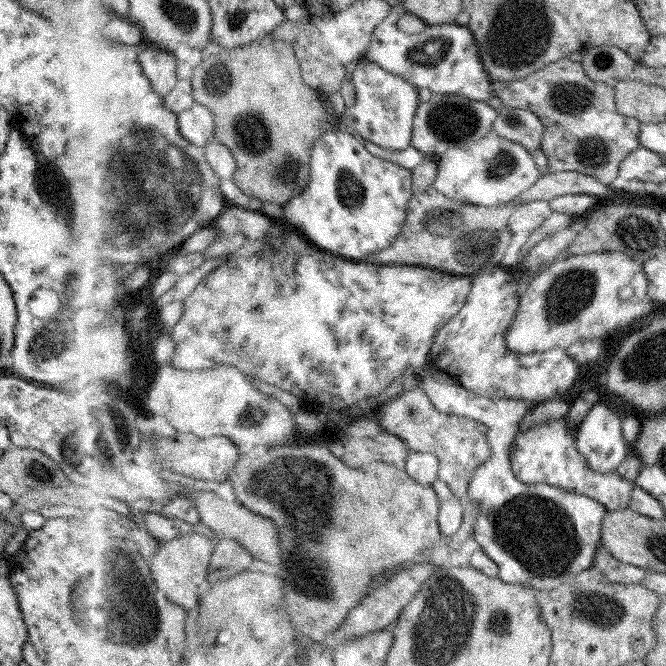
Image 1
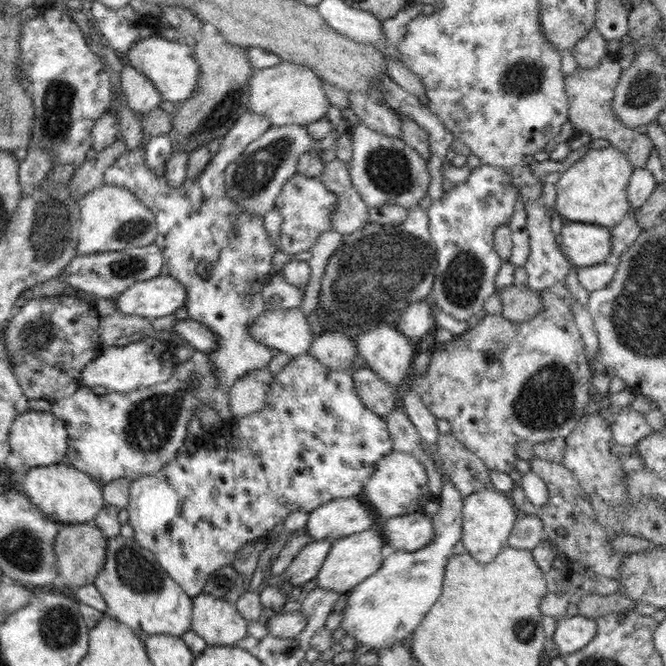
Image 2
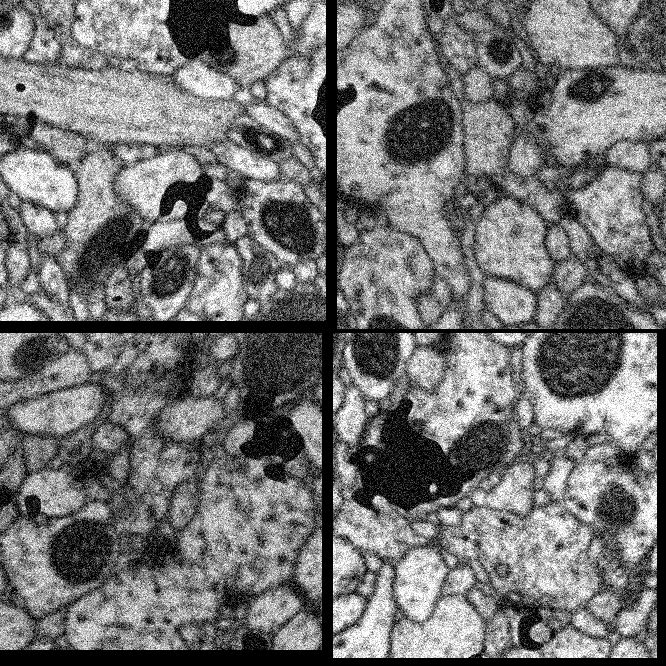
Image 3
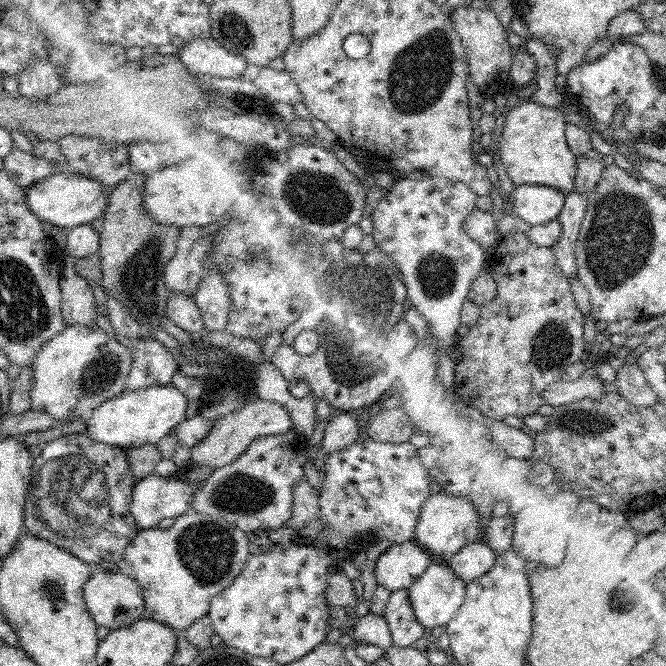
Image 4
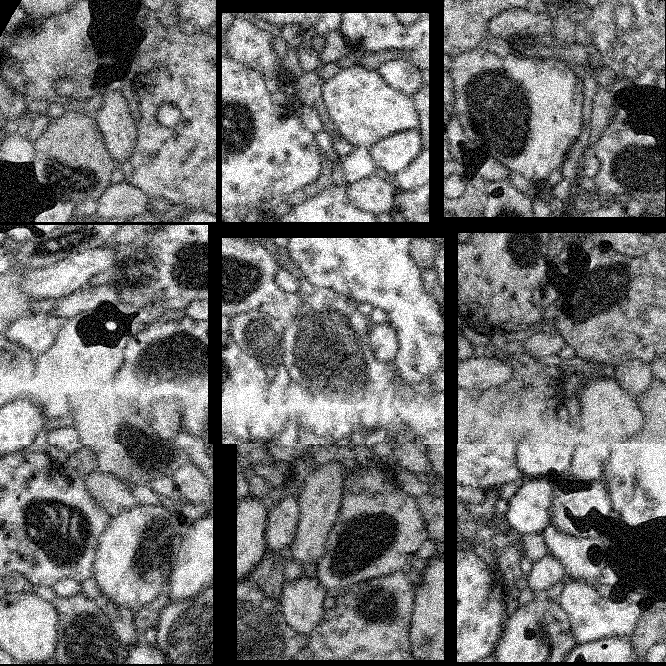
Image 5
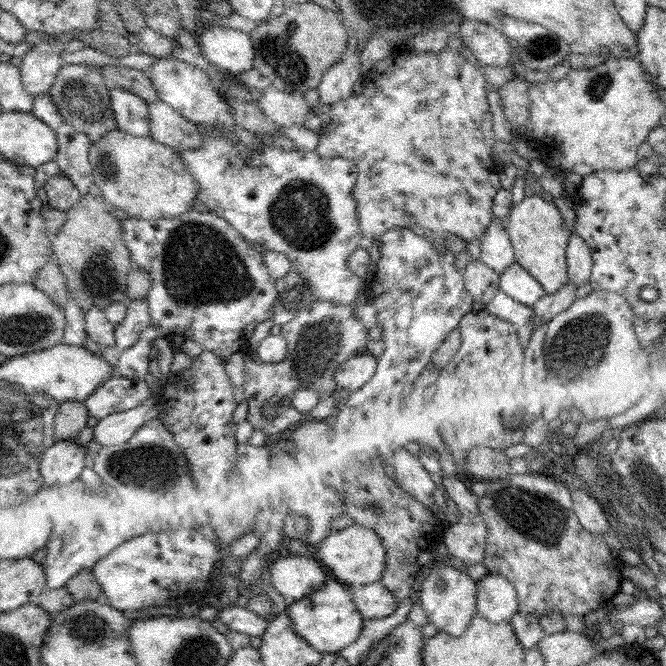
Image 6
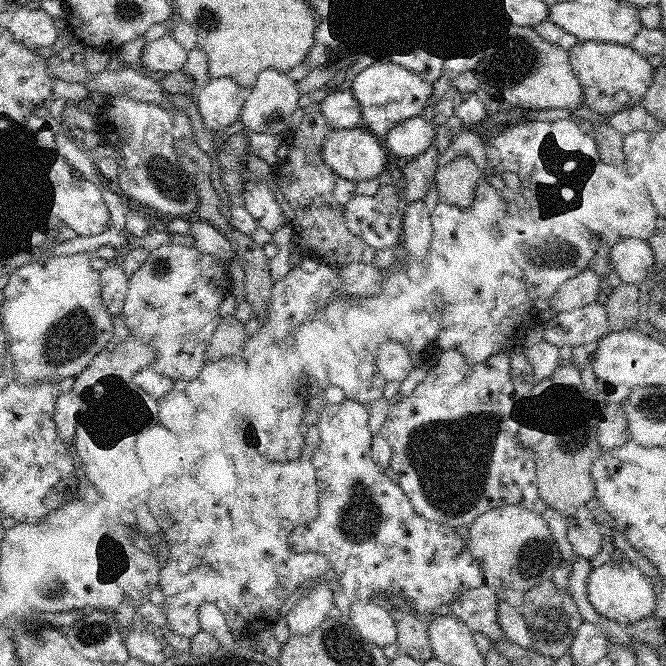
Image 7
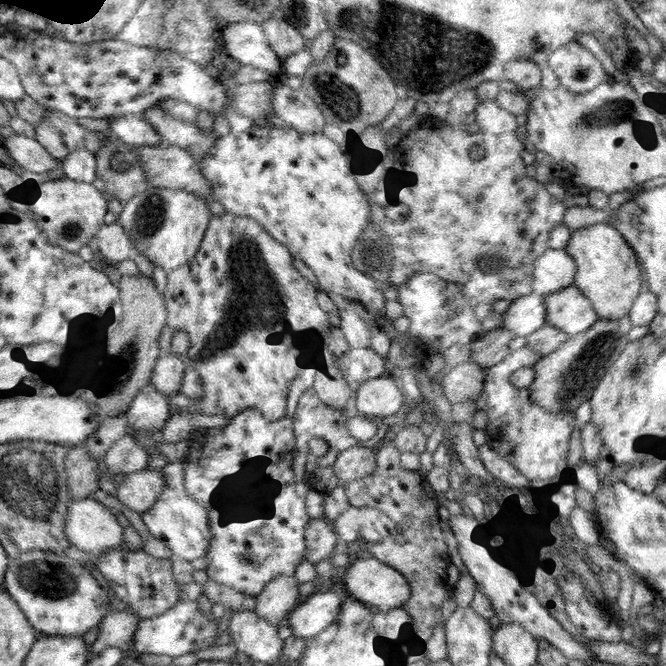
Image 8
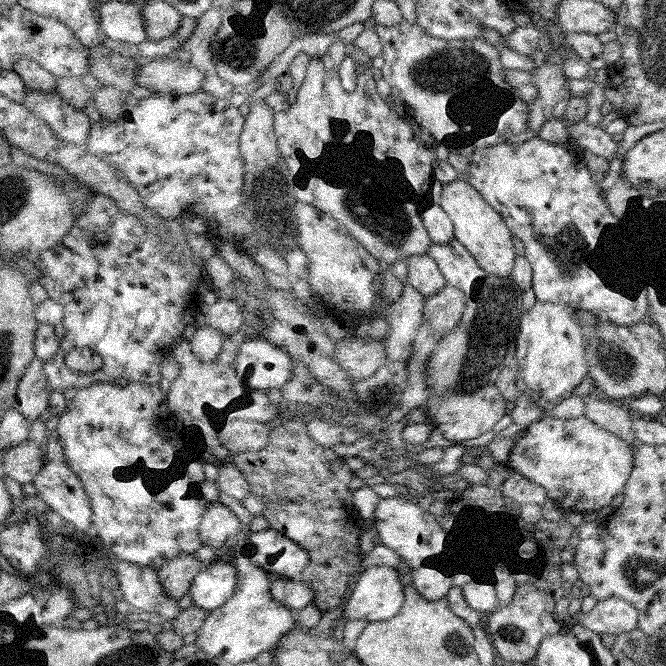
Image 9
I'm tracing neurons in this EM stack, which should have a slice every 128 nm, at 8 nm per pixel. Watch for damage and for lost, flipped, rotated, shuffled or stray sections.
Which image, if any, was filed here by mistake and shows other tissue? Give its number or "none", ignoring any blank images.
1

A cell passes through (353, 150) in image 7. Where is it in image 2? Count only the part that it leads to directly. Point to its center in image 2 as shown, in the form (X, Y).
(399, 489)

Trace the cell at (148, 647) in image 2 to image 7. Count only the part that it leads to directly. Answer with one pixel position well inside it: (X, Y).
(594, 16)

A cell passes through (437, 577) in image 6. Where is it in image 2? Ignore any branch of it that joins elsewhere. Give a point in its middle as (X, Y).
(489, 516)

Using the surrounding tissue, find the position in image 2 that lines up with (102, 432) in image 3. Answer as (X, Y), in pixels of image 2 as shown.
(169, 323)

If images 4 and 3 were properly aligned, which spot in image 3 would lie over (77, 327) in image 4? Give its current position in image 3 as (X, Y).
(13, 314)

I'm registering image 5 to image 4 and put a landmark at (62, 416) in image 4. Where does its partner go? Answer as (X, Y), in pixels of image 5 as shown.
(156, 584)

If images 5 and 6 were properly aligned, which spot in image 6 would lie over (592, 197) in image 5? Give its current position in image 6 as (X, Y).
(595, 463)

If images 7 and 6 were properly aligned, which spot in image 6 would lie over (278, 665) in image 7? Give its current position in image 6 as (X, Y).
(348, 41)

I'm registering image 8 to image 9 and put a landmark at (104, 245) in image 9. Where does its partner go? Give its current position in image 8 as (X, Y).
(221, 273)

